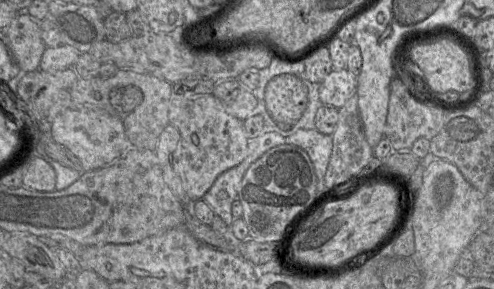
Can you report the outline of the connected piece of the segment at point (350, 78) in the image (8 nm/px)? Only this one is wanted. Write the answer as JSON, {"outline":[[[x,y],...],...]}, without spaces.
{"outline":[[[347,69],[332,71],[319,86],[323,105],[340,109],[356,94],[357,77]]]}

